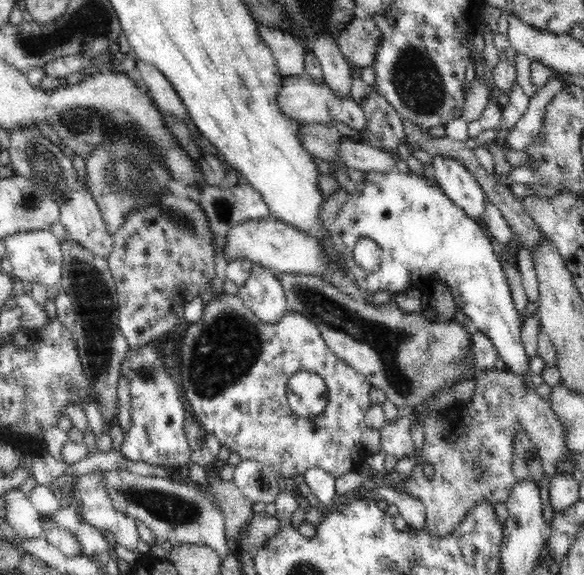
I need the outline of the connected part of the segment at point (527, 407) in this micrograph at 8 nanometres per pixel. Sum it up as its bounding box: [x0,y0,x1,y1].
[396,368,568,537]

